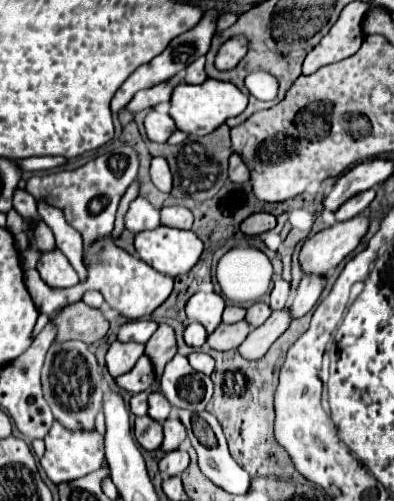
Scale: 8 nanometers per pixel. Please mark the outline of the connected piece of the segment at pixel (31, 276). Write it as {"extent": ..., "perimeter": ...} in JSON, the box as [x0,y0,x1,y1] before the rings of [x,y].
{"extent":[24,270,68,316],"perimeter":[[[26,270],[24,278],[26,278],[26,286],[30,282],[28,292],[40,312],[52,316],[56,310],[68,306],[68,288],[52,288],[44,284],[38,270]]]}

